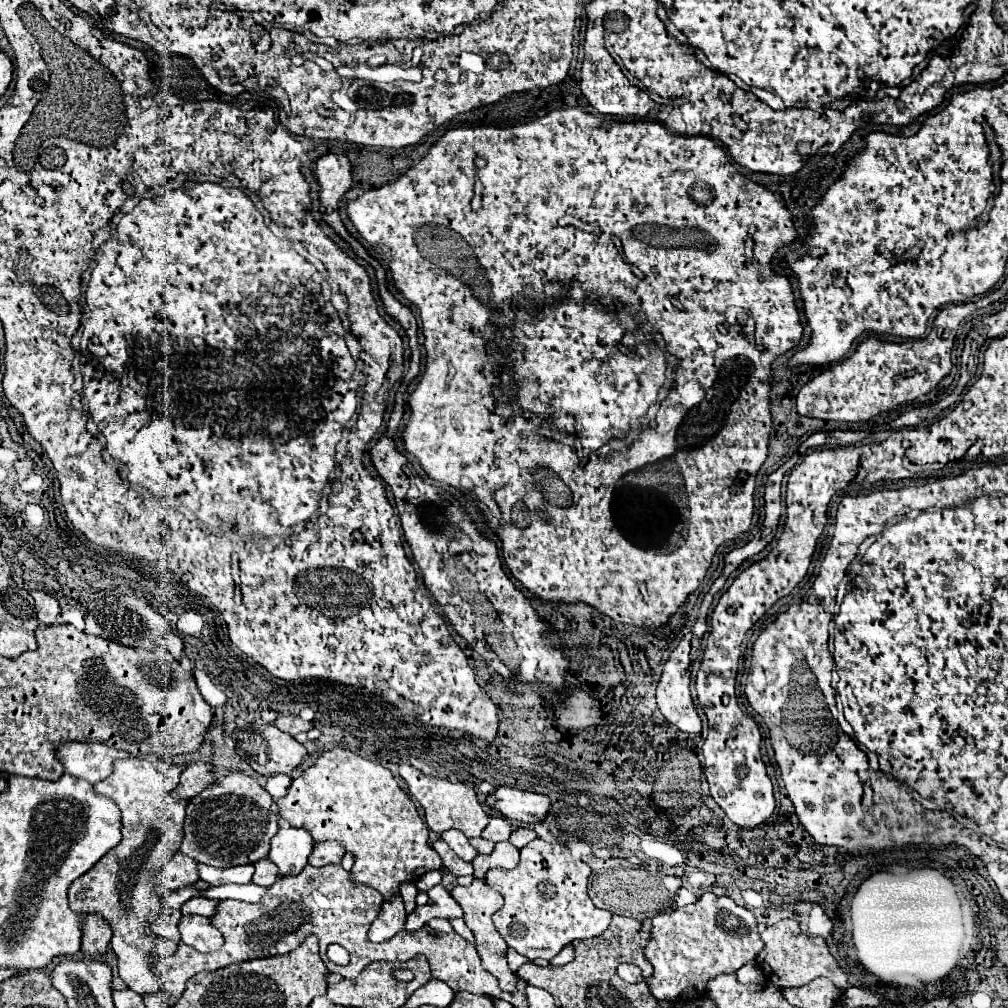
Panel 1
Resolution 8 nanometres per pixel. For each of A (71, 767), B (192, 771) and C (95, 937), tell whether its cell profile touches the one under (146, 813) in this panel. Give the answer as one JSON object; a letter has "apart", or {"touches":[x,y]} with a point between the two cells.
{"A":{"touches":[113,769]},"B":{"touches":[176,787]},"C":{"touches":[105,921]}}

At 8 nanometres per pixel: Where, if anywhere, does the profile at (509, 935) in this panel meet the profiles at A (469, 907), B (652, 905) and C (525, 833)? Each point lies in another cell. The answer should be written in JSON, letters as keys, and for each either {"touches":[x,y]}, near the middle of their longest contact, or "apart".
{"A":{"touches":[496,911]},"B":{"touches":[589,894]},"C":{"touches":[528,843]}}

